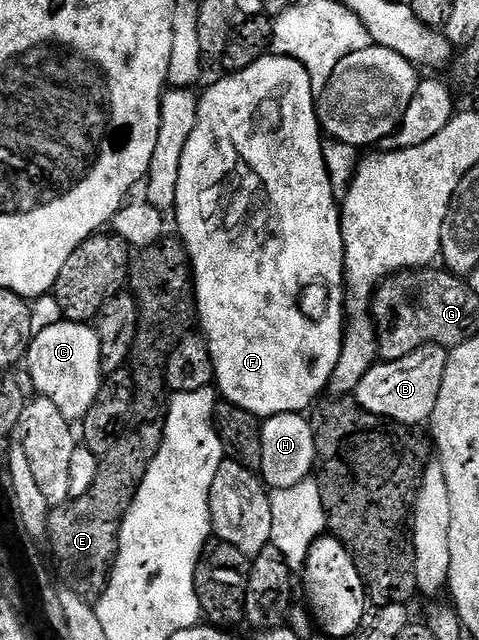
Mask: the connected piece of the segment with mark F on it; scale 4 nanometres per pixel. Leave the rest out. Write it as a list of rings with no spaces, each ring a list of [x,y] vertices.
[[[269,53],[254,61],[254,65],[225,74],[223,77],[225,79],[218,80],[213,87],[206,88],[199,96],[197,125],[182,151],[174,211],[176,227],[180,230],[178,238],[188,250],[188,260],[192,263],[198,327],[204,340],[208,342],[210,357],[214,361],[215,390],[227,402],[238,409],[246,409],[246,413],[255,415],[263,421],[271,415],[307,412],[321,398],[320,393],[329,390],[332,374],[338,365],[338,357],[344,348],[346,326],[341,206],[338,204],[337,192],[332,190],[330,173],[327,172],[326,161],[323,159],[322,128],[320,119],[316,116],[317,96],[312,92],[310,75],[298,60]]]

